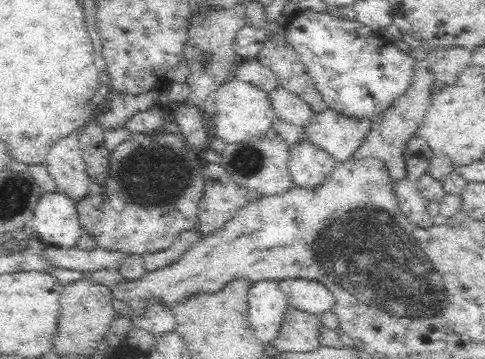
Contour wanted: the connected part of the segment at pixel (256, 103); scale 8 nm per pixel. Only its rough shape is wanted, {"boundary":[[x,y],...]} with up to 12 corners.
{"boundary":[[235,78],[216,90],[210,130],[226,144],[277,117],[269,93]]}

